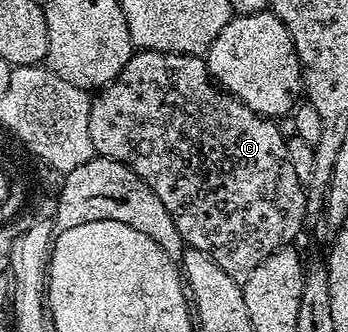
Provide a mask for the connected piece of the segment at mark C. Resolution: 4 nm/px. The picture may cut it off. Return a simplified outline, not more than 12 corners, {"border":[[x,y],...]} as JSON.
{"border":[[193,53],[91,100],[191,249],[239,283],[306,224],[287,138]]}

